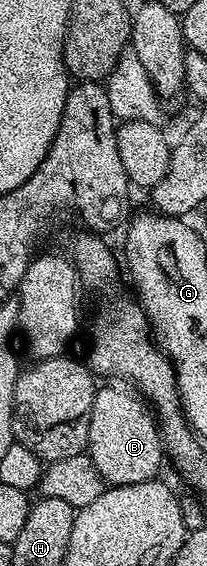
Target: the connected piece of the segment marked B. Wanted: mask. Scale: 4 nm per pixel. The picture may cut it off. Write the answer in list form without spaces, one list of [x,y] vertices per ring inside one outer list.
[[[106,383],[94,394],[86,449],[107,486],[155,480],[164,458],[160,426],[147,402],[133,388]]]

